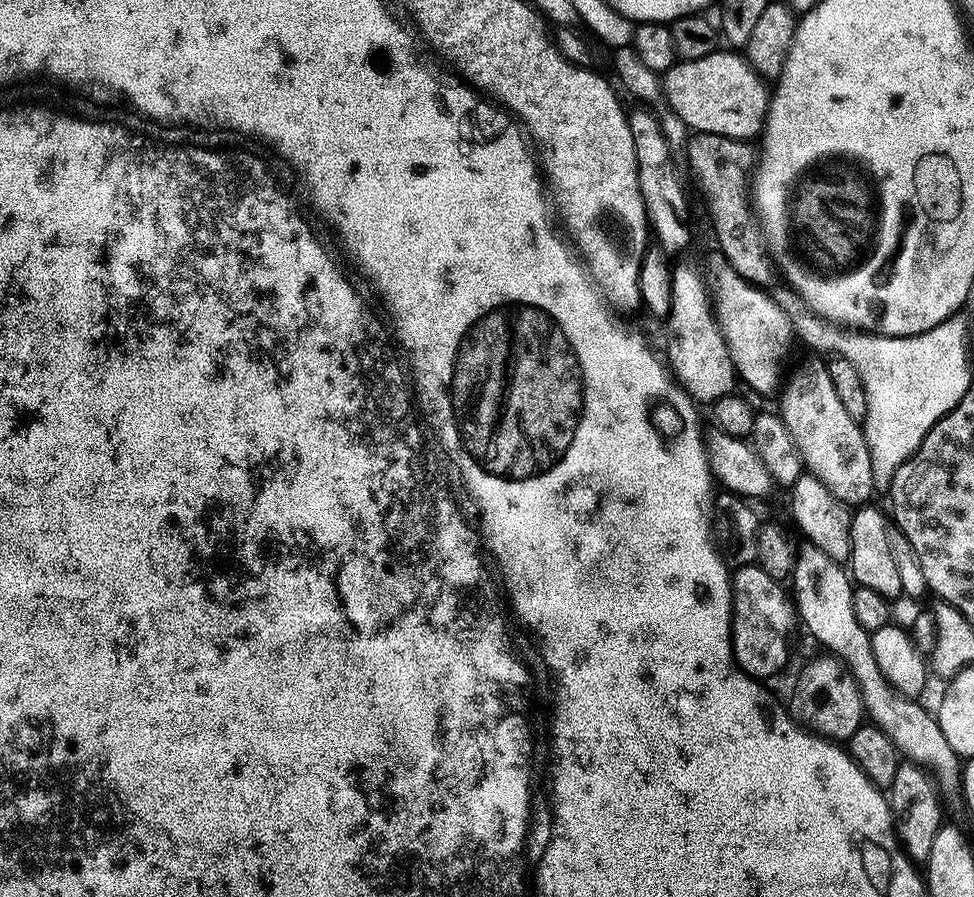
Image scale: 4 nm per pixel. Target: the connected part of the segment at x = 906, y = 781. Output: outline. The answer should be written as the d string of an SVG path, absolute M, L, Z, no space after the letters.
M911 762L901 763L898 775L886 790L899 847L917 866L927 865L930 850L934 847L934 838L938 836L938 830L946 824L940 792L942 788L937 784L935 776L928 769Z

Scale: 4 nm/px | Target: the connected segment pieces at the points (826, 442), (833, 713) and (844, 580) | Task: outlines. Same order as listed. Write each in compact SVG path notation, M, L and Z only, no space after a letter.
M812 358L808 360L796 373L787 377L780 396L778 415L786 422L794 442L804 459L804 467L811 475L816 476L820 482L841 502L853 510L859 510L873 503L872 496L877 495L874 482L874 466L870 458L868 443L864 437L863 427L852 417L850 409L844 405L840 392L836 389L836 380L832 372L823 364L823 359Z
M832 656L810 661L800 672L788 709L809 731L835 743L846 744L866 722L864 699L849 667Z
M806 548L797 555L796 568L793 572L791 579L792 586L794 586L794 590L792 590L792 597L797 608L797 617L799 621L808 628L809 632L818 640L850 640L853 638L854 634L856 635L856 627L855 620L853 618L853 581L849 576L849 573L836 561L832 560L828 555L822 554L820 550L817 548Z

